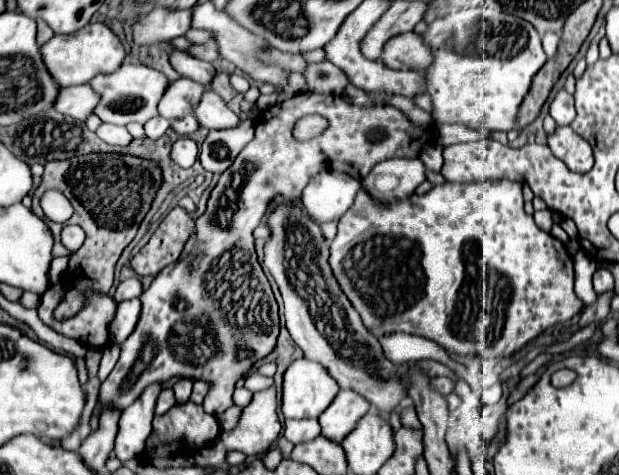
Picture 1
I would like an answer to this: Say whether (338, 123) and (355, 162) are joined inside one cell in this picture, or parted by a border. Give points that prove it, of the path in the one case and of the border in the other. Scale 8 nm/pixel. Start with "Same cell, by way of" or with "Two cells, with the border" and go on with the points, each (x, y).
Same cell, by way of (343, 143)

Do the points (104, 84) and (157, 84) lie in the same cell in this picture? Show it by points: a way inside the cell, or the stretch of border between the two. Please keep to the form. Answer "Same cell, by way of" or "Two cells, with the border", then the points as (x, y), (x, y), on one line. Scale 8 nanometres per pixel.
Same cell, by way of (131, 88)

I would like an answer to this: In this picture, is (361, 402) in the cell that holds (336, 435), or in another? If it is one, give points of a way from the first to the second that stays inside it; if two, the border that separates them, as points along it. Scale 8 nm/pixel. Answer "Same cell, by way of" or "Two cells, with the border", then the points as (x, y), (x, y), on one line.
Same cell, by way of (350, 419)

